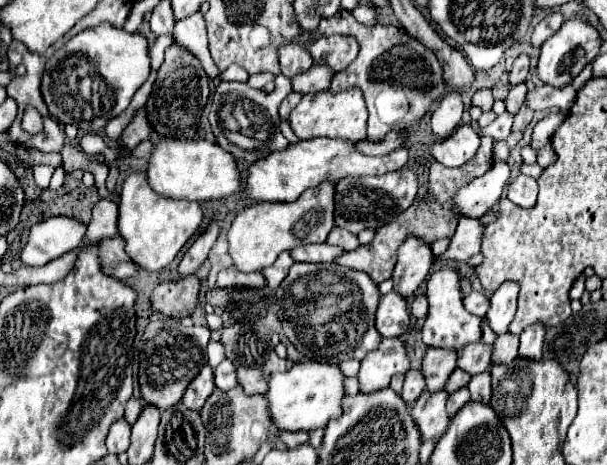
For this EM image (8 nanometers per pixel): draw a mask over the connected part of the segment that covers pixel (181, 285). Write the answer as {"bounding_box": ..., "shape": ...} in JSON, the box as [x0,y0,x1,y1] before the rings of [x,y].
{"bounding_box":[151,275,199,317],"shape":[[[191,275],[177,281],[159,283],[151,295],[151,305],[167,317],[187,317],[197,307],[197,299],[199,279],[197,275]]]}

